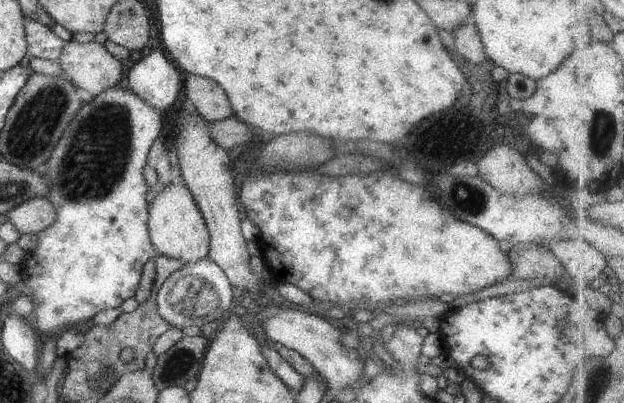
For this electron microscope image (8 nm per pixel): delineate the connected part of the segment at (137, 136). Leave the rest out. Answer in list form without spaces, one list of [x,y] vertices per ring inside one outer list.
[[[118,85],[110,87],[105,91],[99,92],[94,96],[92,101],[82,103],[81,107],[76,111],[72,120],[66,125],[62,135],[56,141],[50,156],[46,162],[40,165],[38,171],[41,177],[46,181],[45,199],[52,205],[55,219],[36,235],[36,247],[32,251],[26,253],[24,259],[19,264],[22,270],[21,281],[24,286],[30,290],[31,303],[33,304],[32,316],[30,325],[34,327],[37,333],[53,333],[54,336],[62,333],[64,330],[70,330],[75,327],[80,321],[88,321],[100,311],[107,308],[117,308],[122,304],[122,301],[132,298],[137,291],[141,272],[146,261],[151,256],[156,255],[156,250],[149,241],[147,233],[147,206],[146,193],[149,189],[144,182],[142,169],[146,165],[146,156],[154,139],[160,135],[162,123],[160,121],[160,112],[147,105],[138,95],[131,93],[128,89],[121,89]]]

